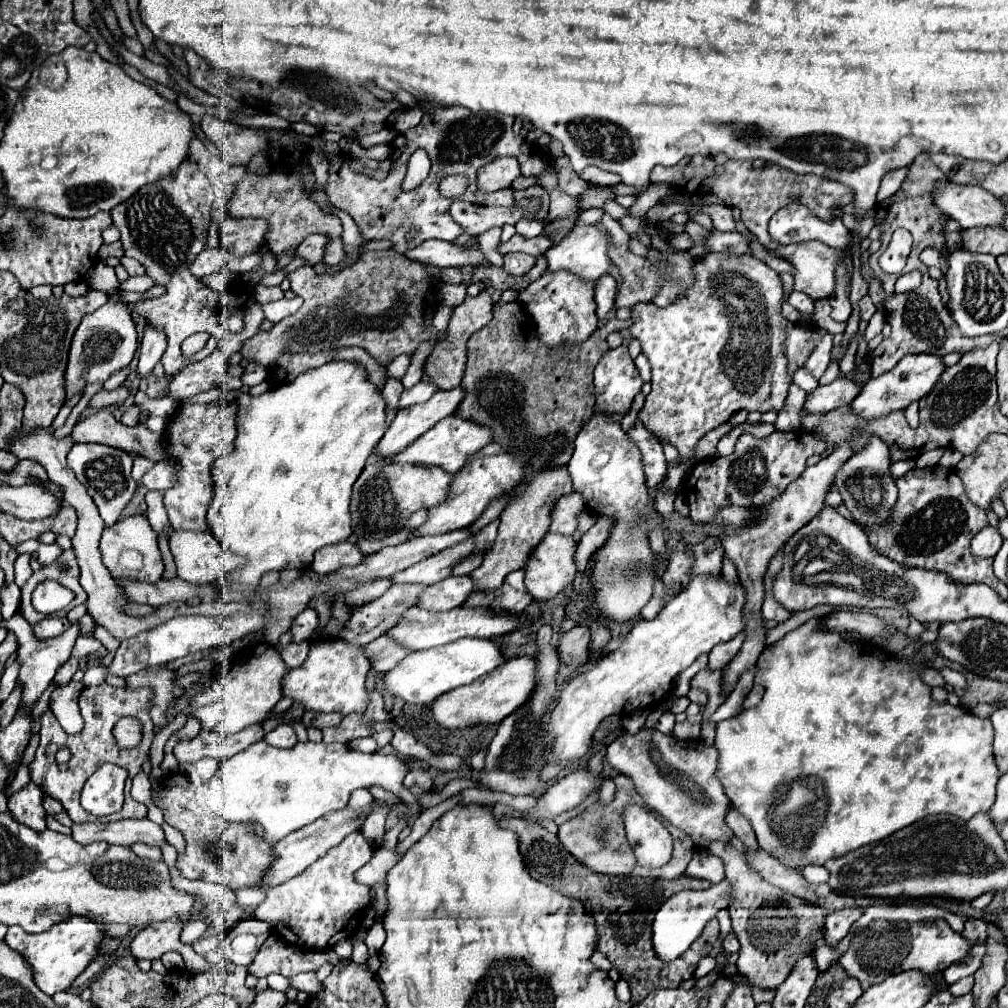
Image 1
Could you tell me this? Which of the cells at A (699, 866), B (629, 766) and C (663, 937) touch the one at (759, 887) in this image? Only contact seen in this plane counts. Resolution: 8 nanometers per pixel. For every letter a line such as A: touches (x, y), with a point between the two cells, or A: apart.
A: touches (720, 859)
B: touches (719, 840)
C: touches (729, 892)

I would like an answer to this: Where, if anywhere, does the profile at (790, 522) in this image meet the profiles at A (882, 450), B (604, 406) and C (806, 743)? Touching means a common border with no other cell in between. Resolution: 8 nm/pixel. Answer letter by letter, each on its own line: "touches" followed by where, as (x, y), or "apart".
A: touches (841, 467)
B: apart
C: touches (760, 654)

